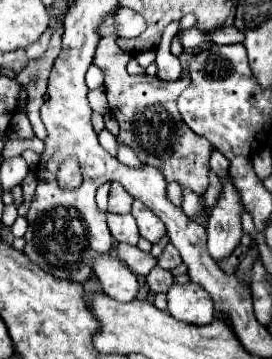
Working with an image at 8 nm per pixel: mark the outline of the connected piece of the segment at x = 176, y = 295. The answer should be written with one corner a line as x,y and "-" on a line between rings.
196,283
172,285
168,291
168,311
192,325
208,325
214,319
214,303
208,291

